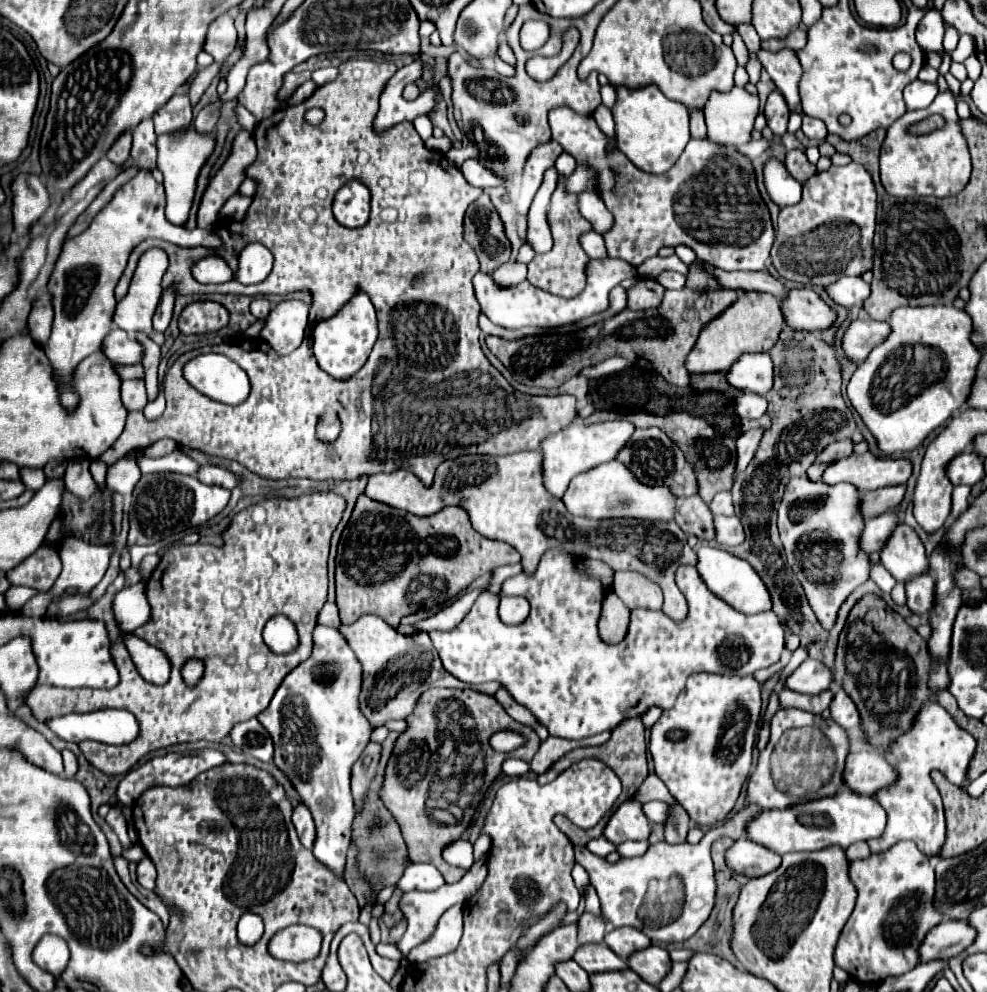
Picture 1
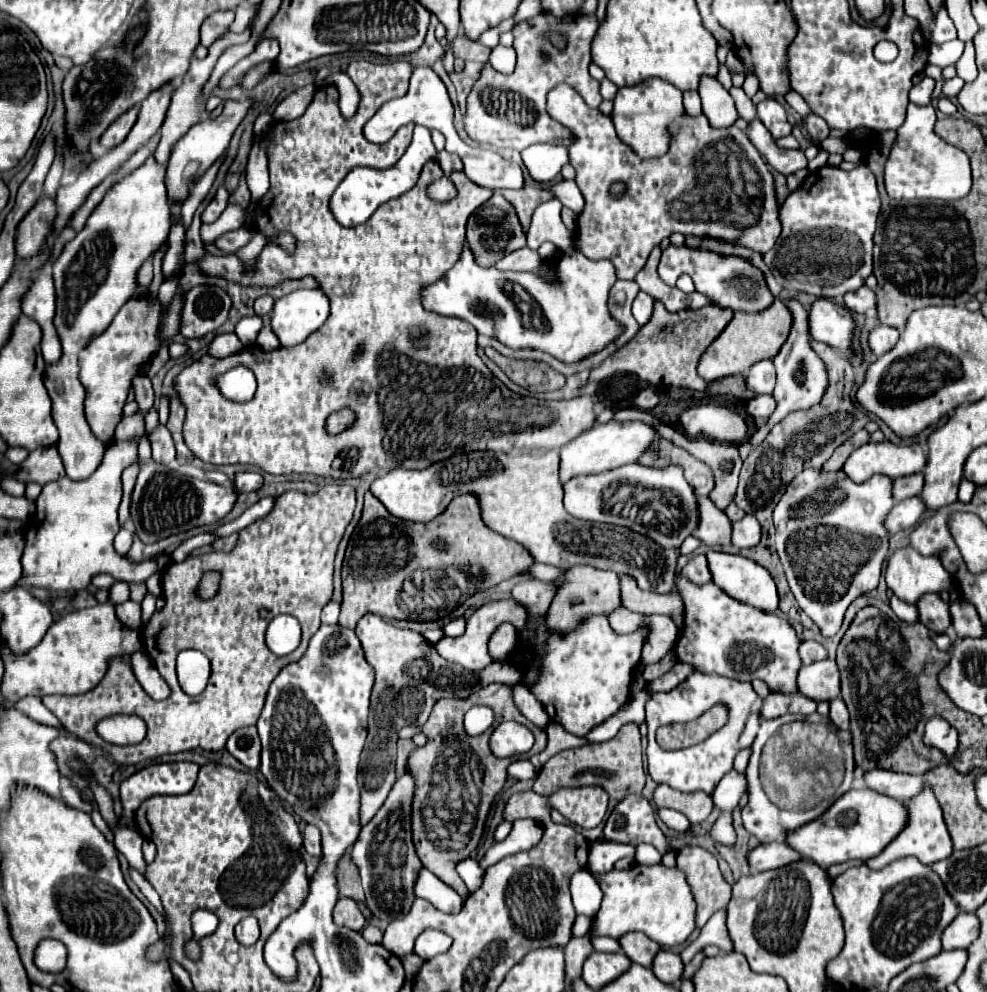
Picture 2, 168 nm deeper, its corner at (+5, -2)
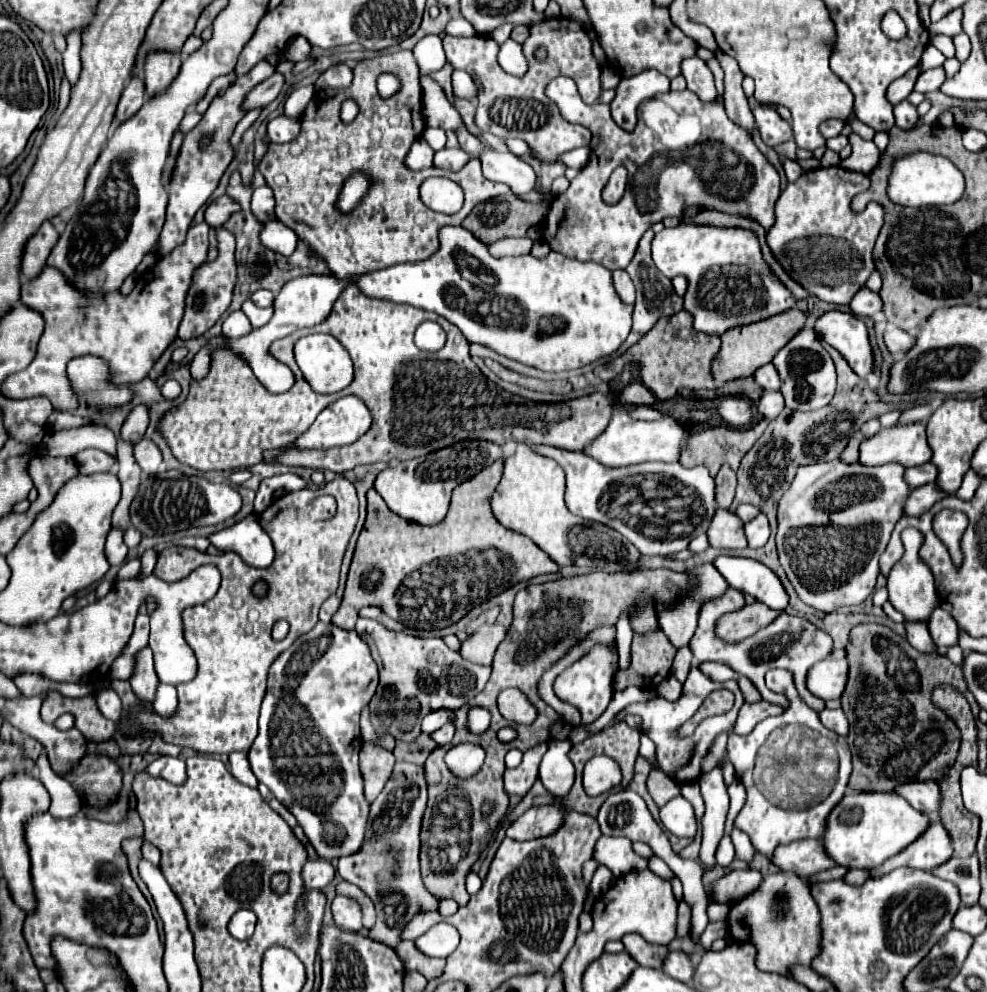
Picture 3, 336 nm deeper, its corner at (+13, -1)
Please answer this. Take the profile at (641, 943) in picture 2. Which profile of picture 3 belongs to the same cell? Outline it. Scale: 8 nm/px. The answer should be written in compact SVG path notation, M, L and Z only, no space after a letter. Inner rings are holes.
M640 934L622 936L622 944L630 952L630 956L634 956L634 960L646 968L662 968L662 962L668 956L668 946L650 944Z

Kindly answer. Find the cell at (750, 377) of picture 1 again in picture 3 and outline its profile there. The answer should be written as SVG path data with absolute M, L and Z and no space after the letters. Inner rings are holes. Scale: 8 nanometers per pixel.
M766 364L766 366L758 368L754 378L764 390L778 390L780 388L780 376L778 376L774 364Z

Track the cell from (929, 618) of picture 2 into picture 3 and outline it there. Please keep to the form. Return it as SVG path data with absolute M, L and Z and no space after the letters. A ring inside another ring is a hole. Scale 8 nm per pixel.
M936 608L928 620L928 630L934 638L934 644L938 646L940 652L952 648L958 644L958 638L960 638L960 628L956 624L956 620L952 618L950 612L942 610L942 608Z

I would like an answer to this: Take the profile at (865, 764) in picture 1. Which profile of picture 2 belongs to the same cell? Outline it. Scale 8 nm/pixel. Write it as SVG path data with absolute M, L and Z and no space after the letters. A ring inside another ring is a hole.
M870 769L870 773L864 773L866 787L894 797L898 801L910 799L918 795L924 787L922 775L908 775L908 773L890 773L888 769Z

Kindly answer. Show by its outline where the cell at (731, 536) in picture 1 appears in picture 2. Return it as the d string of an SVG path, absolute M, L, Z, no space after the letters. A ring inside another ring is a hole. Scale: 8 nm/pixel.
M744 515L732 523L732 545L736 547L754 547L760 541L760 525L756 517Z

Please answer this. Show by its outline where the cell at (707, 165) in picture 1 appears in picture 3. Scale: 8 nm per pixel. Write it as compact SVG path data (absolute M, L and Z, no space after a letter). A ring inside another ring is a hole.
M568 76L554 78L546 88L546 96L558 104L568 122L584 124L594 134L602 136L602 144L592 150L590 162L570 182L570 188L558 194L550 204L542 226L542 238L548 242L550 250L576 260L598 262L608 270L626 268L638 248L638 240L654 222L666 216L680 218L686 206L698 202L704 208L750 216L766 230L774 224L780 174L758 150L752 136L728 120L720 98L702 102L688 88L668 90L644 100L634 132L626 132L614 124L610 104L584 104L574 80ZM616 162L628 168L628 184L618 204L606 204L602 190Z

